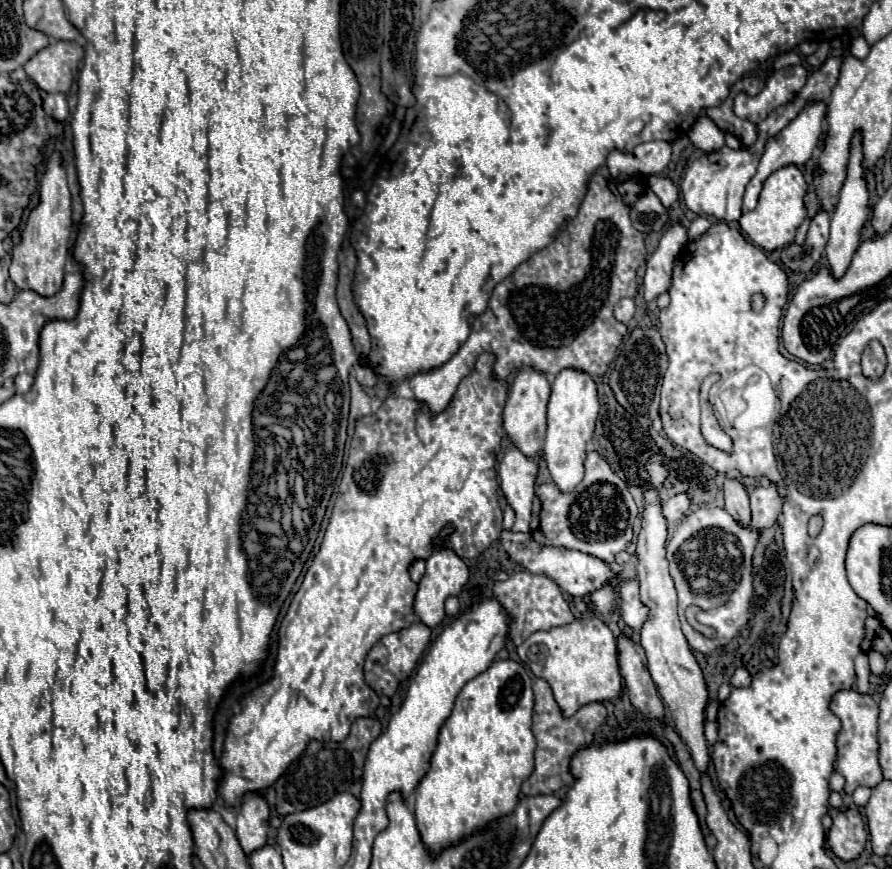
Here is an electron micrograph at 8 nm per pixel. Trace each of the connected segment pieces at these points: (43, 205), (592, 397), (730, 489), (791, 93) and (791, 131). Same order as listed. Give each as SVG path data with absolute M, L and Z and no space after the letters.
M52 155L46 173L40 181L40 203L30 211L22 243L12 251L10 279L20 291L36 291L42 297L52 297L62 289L64 265L68 259L68 239L70 239L72 219L70 219L70 191L66 185L66 171L60 163L60 155Z
M564 369L552 383L552 395L548 403L548 431L544 443L544 459L554 485L562 493L570 493L584 477L586 447L592 441L594 425L598 417L598 397L594 381L580 371Z
M726 477L724 481L724 497L726 497L726 511L732 513L732 517L740 519L742 523L748 523L750 517L750 503L746 487L740 479Z
M802 65L778 69L766 79L766 87L760 95L746 97L746 93L738 93L734 99L734 113L752 123L760 123L778 107L794 101L806 85L806 79L808 73Z
M810 101L776 137L768 139L766 145L764 145L764 153L760 155L760 163L758 163L758 171L756 175L752 177L752 181L746 185L746 193L744 193L744 199L742 199L742 211L748 213L756 207L758 203L758 195L760 195L760 189L762 189L762 183L764 179L774 173L776 169L784 167L784 165L804 165L812 153L814 153L814 147L822 135L822 123L824 123L824 115L826 115L826 103L824 101Z

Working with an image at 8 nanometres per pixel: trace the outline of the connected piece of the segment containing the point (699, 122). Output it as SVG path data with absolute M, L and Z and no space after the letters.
M700 115L696 119L688 137L694 143L694 147L698 147L702 151L708 151L708 147L710 147L710 151L718 151L720 147L724 147L724 133L706 115Z

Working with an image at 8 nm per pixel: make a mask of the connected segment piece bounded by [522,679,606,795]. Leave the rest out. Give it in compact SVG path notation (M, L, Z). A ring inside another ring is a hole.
M544 679L534 681L534 725L532 733L536 737L538 749L536 749L536 767L530 779L524 781L522 793L524 795L550 795L556 793L562 787L570 787L574 783L574 775L570 771L572 757L584 749L586 745L592 745L596 741L596 729L606 723L606 709L600 703L584 705L574 717L566 719L560 713L560 707L554 701L552 689Z

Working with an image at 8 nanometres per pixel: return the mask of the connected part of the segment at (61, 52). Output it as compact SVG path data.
M54 41L38 51L26 65L28 77L46 93L68 91L78 75L84 49L76 41Z

